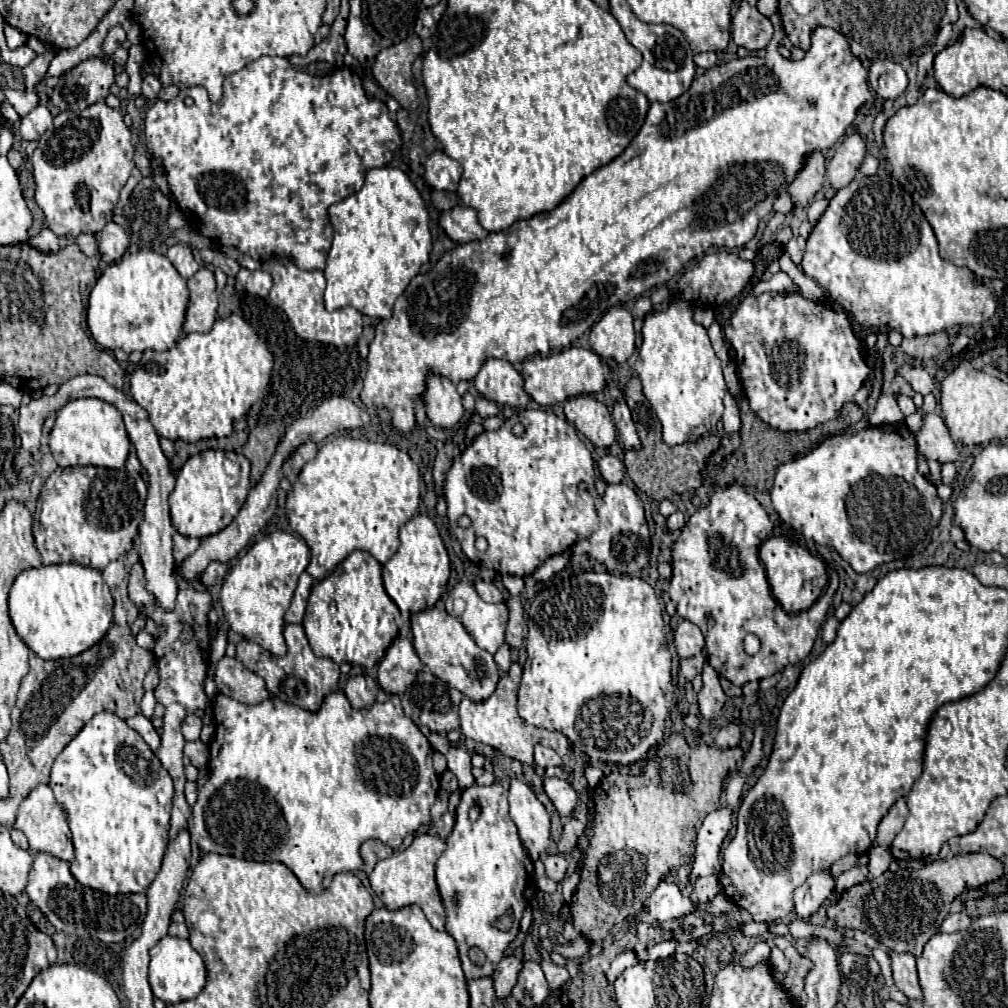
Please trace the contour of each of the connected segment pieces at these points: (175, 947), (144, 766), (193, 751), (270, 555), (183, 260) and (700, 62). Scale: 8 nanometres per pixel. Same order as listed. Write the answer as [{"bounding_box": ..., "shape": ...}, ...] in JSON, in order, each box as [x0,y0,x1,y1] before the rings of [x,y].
[{"bounding_box":[150,936,206,1004],"shape":[[[164,936],[152,950],[150,950],[150,986],[156,998],[164,1000],[166,1004],[192,1000],[196,998],[206,984],[206,968],[200,954],[190,946],[188,940]]]},{"bounding_box":[48,712,174,894],"shape":[[[100,712],[96,714],[74,738],[72,742],[58,754],[54,766],[52,766],[52,774],[50,774],[50,782],[48,786],[54,792],[54,798],[56,802],[62,806],[62,810],[66,812],[66,820],[68,820],[68,826],[70,826],[70,832],[72,832],[72,842],[74,842],[74,860],[70,862],[70,872],[72,876],[82,884],[82,886],[88,886],[88,888],[94,888],[94,890],[100,890],[100,892],[106,892],[106,894],[132,894],[132,892],[146,892],[148,886],[152,884],[152,880],[156,878],[156,874],[160,872],[160,866],[162,866],[162,856],[164,856],[164,850],[166,850],[166,844],[168,844],[168,830],[170,830],[170,808],[172,808],[172,794],[174,794],[174,788],[172,788],[172,780],[170,780],[170,774],[162,768],[160,760],[154,756],[154,752],[148,748],[148,744],[136,736],[134,744],[128,746],[128,732],[136,732],[132,730],[126,720],[114,716],[112,712]]]},{"bounding_box":[184,740,208,768],"shape":[[[196,740],[196,742],[186,742],[184,754],[190,758],[192,766],[196,766],[196,768],[206,766],[206,762],[208,762],[208,746],[206,746],[204,742],[200,742],[200,740]]]},{"bounding_box":[220,530,310,656],"shape":[[[276,530],[258,540],[244,556],[236,560],[236,564],[224,578],[220,602],[228,626],[246,640],[260,644],[270,654],[284,656],[286,654],[286,642],[282,636],[284,612],[290,606],[298,578],[306,570],[308,562],[310,562],[308,544],[290,532]]]},{"bounding_box":[168,244,200,278],"shape":[[[176,244],[172,248],[168,248],[168,260],[174,264],[174,268],[180,272],[182,278],[190,278],[194,276],[194,272],[198,272],[200,264],[194,260],[192,256],[192,250],[188,246],[182,246],[182,244]]]},{"bounding_box":[694,52,718,70],"shape":[[[704,52],[704,54],[696,54],[696,56],[694,56],[694,64],[700,66],[700,68],[704,68],[704,70],[716,66],[716,60],[718,60],[718,58],[716,58],[714,52]]]}]

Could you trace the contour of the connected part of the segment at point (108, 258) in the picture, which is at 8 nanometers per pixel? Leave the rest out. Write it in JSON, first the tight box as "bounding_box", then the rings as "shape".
{"bounding_box":[100,222,128,264],"shape":[[[108,222],[106,228],[100,232],[100,256],[104,262],[112,264],[116,260],[122,258],[122,254],[126,252],[128,248],[128,236],[124,232],[122,226],[114,224],[114,222]]]}

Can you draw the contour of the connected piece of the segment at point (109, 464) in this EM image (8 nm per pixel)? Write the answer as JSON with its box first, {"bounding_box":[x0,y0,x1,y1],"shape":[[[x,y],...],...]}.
{"bounding_box":[48,398,130,468],"shape":[[[76,398],[66,402],[56,414],[48,440],[50,452],[58,466],[92,464],[104,468],[122,468],[130,452],[130,440],[126,436],[120,412],[112,404],[98,398]]]}

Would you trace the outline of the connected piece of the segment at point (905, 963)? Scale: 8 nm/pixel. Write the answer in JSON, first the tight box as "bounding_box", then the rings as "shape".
{"bounding_box":[888,952,922,998],"shape":[[[890,952],[888,956],[890,956],[896,988],[904,992],[908,998],[922,998],[916,976],[916,958],[910,956],[908,952]]]}

